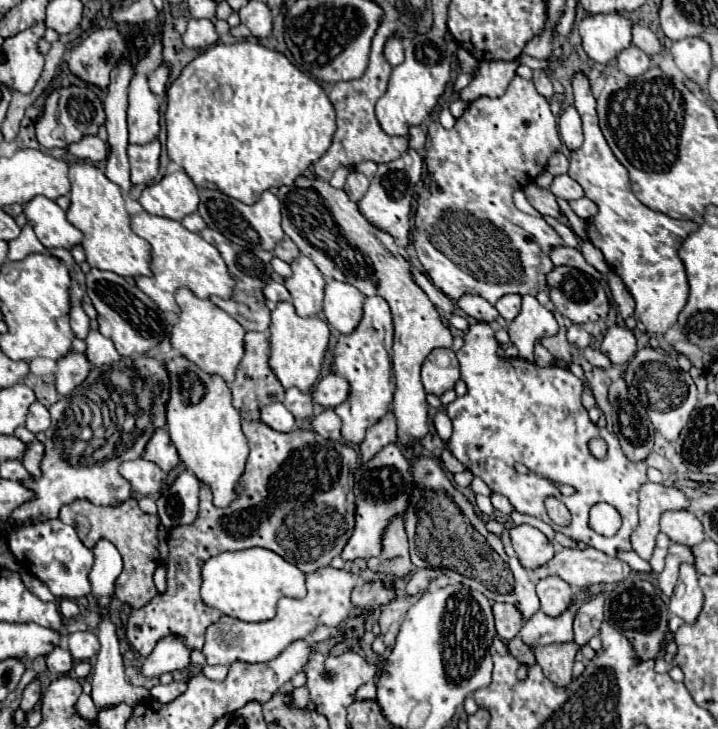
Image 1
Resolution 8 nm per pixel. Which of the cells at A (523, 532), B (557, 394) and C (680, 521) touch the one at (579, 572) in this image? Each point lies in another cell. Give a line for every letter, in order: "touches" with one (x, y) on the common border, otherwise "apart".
A: touches (546, 563)
B: touches (601, 551)
C: apart

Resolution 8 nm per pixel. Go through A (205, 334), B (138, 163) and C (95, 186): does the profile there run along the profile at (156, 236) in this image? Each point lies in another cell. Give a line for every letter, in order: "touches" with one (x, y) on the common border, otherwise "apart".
A: touches (191, 291)
B: apart
C: touches (147, 243)

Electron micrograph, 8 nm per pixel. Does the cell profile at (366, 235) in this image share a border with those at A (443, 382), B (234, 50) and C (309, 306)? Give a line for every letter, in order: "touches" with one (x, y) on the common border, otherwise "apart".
A: touches (422, 363)
B: touches (292, 183)
C: touches (315, 265)

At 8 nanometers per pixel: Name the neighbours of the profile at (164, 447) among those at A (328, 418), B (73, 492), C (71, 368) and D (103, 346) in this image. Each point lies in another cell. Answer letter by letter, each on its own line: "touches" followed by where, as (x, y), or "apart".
A: apart
B: touches (149, 439)
C: apart
D: apart

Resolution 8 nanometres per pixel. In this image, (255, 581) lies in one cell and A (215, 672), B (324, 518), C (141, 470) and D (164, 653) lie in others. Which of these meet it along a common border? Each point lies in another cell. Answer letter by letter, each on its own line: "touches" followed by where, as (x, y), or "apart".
A: apart
B: touches (241, 550)
C: apart
D: apart

